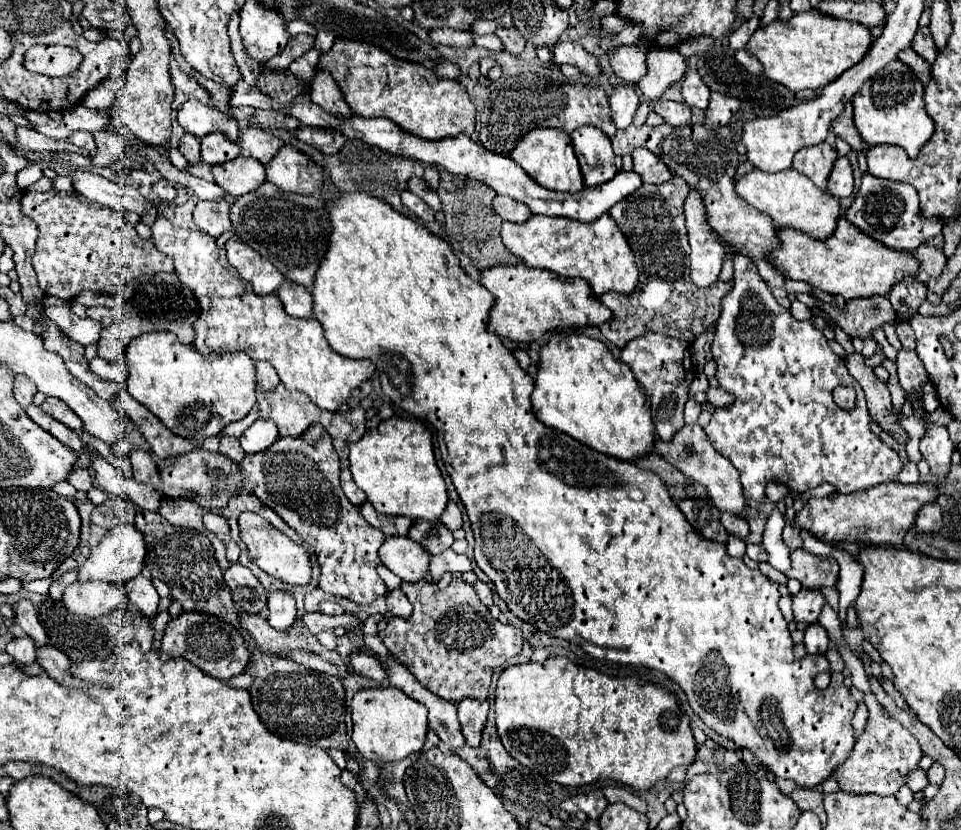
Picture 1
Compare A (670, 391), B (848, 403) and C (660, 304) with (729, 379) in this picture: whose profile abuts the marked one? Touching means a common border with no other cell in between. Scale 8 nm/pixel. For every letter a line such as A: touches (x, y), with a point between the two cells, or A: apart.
A: apart
B: touches (840, 406)
C: touches (720, 309)

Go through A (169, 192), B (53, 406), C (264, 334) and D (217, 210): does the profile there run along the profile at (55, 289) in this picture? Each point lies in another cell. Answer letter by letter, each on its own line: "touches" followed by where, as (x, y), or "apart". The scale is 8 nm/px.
A: apart
B: apart
C: touches (164, 253)
D: apart

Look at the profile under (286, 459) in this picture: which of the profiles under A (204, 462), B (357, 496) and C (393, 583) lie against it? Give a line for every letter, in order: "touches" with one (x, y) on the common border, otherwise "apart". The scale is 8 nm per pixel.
A: touches (240, 475)
B: touches (344, 492)
C: touches (381, 578)

